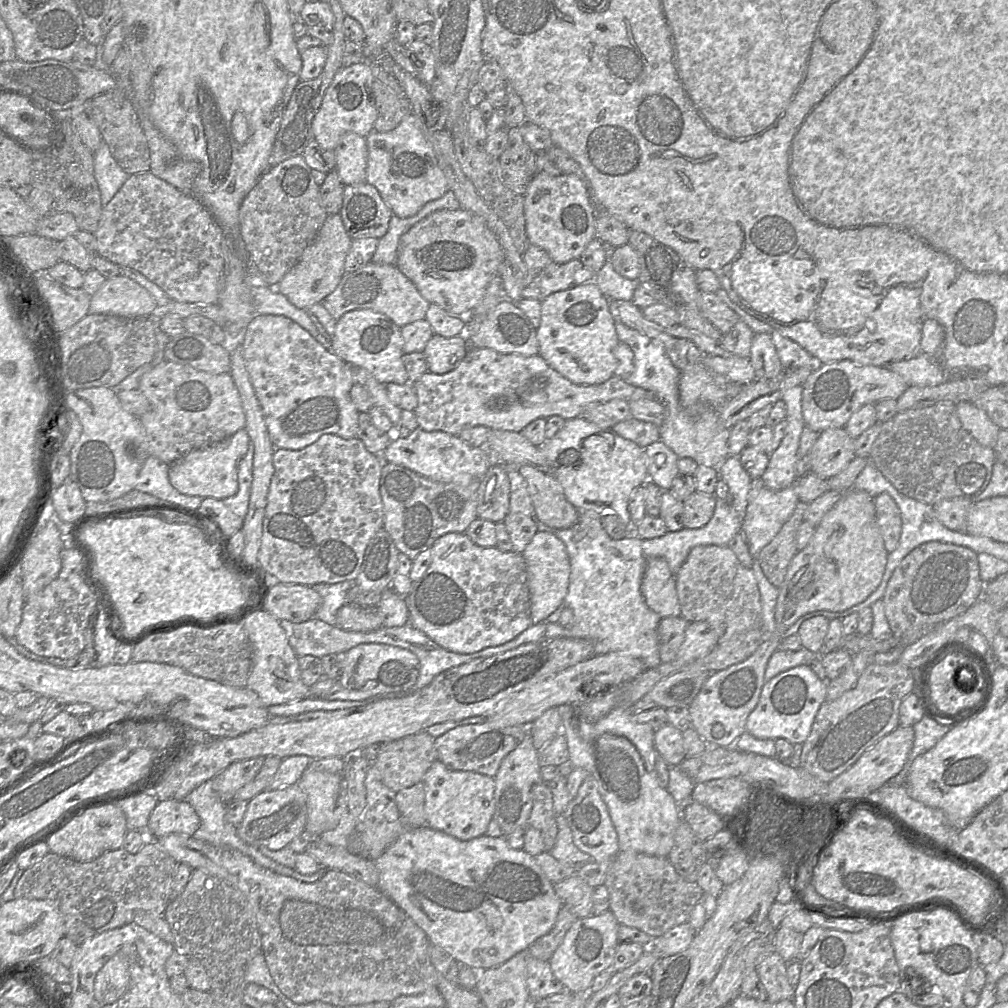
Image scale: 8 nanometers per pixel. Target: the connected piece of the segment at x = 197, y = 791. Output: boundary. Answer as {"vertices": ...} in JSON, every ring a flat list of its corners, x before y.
{"vertices":[[207,780,199,786,197,786,185,797,185,800,195,809,196,813,198,814,201,820,199,829,193,834,193,837,195,839,210,843,218,847,225,847,238,850,244,855,251,858,259,866,270,870,276,874,291,877,304,883,314,883,320,880,323,877,325,871,327,870,321,869,314,874,303,875,299,873,296,869,292,869,282,864,279,864,274,860,264,856,260,851,257,850,255,846,243,841,238,835,237,827,230,824,226,820,226,809,228,804,223,802,218,796,218,794,214,791,212,780]]}

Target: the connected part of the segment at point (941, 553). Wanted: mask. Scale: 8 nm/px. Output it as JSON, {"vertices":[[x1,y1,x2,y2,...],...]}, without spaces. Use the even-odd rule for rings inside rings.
{"vertices":[[939,541,920,545,896,567,882,598,892,636,923,625,941,625,965,613,982,598,984,588,974,551]]}

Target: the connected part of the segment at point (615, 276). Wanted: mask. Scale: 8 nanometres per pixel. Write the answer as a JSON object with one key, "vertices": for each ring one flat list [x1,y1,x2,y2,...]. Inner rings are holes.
{"vertices":[[607,259,603,267,595,273,594,283,609,300,632,301,638,280,627,279,618,274]]}

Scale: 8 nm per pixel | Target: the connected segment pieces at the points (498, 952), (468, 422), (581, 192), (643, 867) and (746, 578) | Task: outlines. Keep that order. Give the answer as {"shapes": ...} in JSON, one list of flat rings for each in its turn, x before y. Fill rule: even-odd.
{"shapes":[[[424,826,418,829,410,829,399,836,380,857,374,860,374,864,379,874,377,889,385,894,424,931,431,944,445,950,460,965,468,966,477,971,502,965,517,953,527,950,538,938,547,934,552,929,558,913,563,906,562,901,554,891,554,884,537,865,535,857,523,849,515,850,511,848,505,837,482,835,469,841,461,841,442,831]],[[470,347,453,370,444,374,426,371,411,383,418,399,414,409,418,427,451,435,458,435,463,428,475,425,521,432,538,418,558,415,568,420,579,417,594,403,613,399,627,402,656,399,649,390,632,386,616,375,602,384,577,385,551,368,539,354,522,356,486,347]],[[537,172,523,196,529,243,545,250,556,263,579,259,595,238,596,210,587,184,572,173,551,176]],[[631,850,619,851,611,861,604,885,610,897,609,911,618,923,641,930,651,938,659,937,669,929,688,922,693,907,704,893,696,882,688,882,678,875,667,857]],[[704,545,692,548,676,573,675,582,680,616,688,623,709,623,718,635,718,643,725,642,741,632,761,628,760,592,752,568,743,566,728,546]]]}

